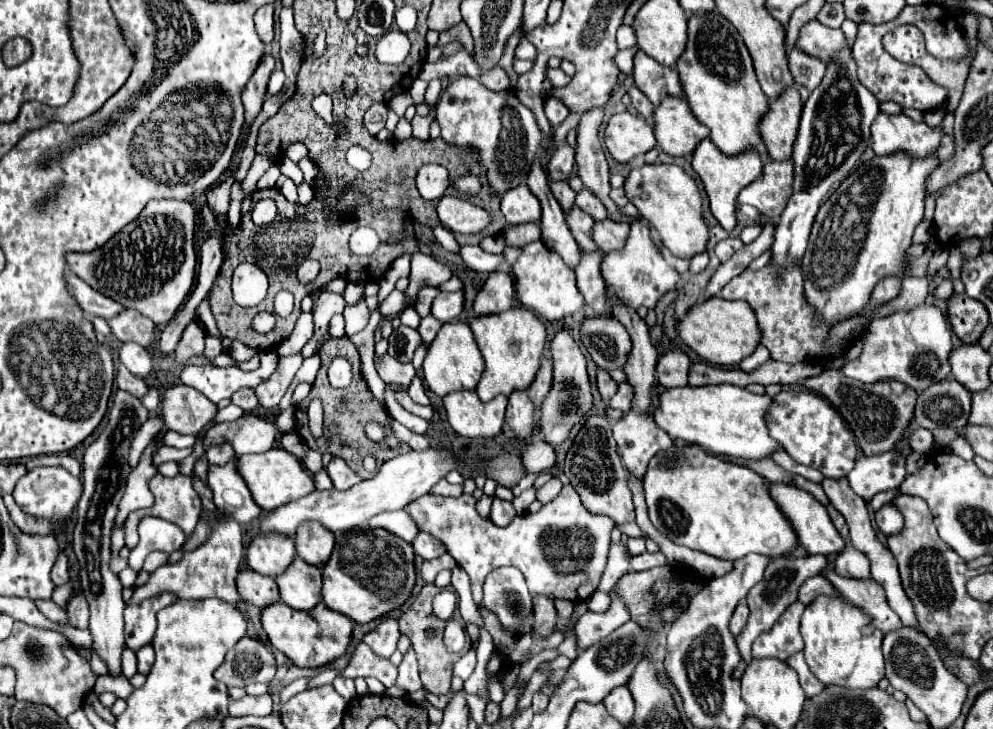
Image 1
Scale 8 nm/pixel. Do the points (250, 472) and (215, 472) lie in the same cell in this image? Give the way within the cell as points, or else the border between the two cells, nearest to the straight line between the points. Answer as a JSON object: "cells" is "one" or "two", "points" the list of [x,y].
{"cells":"two","points":[[236,459],[237,472],[245,481],[254,503],[261,508],[263,514]]}

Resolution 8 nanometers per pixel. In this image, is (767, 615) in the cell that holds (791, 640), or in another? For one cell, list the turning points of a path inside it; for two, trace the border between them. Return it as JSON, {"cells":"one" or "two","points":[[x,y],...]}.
{"cells":"two","points":[[754,659],[752,657],[753,642],[763,632],[769,631],[773,627],[773,624],[776,624],[777,620],[785,613],[785,610],[798,599]]}

